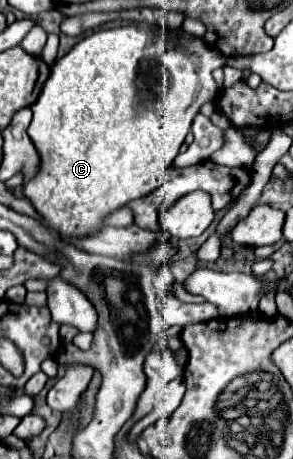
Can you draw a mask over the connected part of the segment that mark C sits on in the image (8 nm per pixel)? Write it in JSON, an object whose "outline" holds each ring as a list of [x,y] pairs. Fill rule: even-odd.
{"outline":[[[130,23],[122,25],[122,27],[106,29],[106,31],[96,31],[88,37],[84,37],[82,41],[78,41],[62,59],[58,59],[54,63],[52,73],[50,73],[48,81],[44,83],[44,89],[42,89],[38,101],[30,107],[34,111],[34,119],[28,127],[28,133],[30,133],[30,139],[34,141],[36,149],[40,151],[42,163],[40,163],[38,175],[24,185],[26,199],[30,199],[32,205],[38,207],[36,211],[44,217],[44,221],[50,227],[56,227],[62,235],[82,237],[82,235],[94,233],[102,225],[102,219],[108,213],[112,213],[118,207],[124,207],[132,199],[138,199],[138,197],[144,197],[148,193],[152,193],[156,187],[160,187],[160,177],[172,165],[174,157],[178,155],[178,149],[184,143],[184,137],[188,135],[188,131],[192,127],[192,121],[198,115],[198,109],[206,101],[212,101],[216,97],[216,83],[214,83],[212,71],[218,69],[218,67],[224,67],[224,65],[226,65],[226,57],[220,51],[214,51],[202,37],[194,37],[190,33],[180,35],[180,33],[166,31],[162,27],[148,27],[148,25]],[[158,45],[164,49],[162,55],[158,55]]]}

